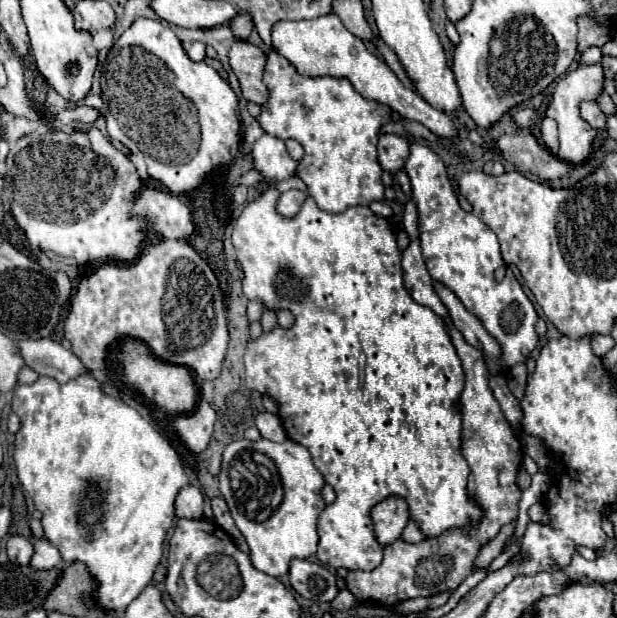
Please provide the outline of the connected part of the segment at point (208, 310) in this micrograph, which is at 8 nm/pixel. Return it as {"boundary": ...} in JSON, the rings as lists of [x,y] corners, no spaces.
{"boundary":[[[145,188],[143,194],[137,196],[131,208],[133,216],[141,216],[147,220],[151,230],[155,232],[155,242],[147,242],[141,248],[141,254],[131,262],[103,262],[97,266],[89,276],[83,276],[75,296],[69,300],[69,312],[63,320],[63,334],[71,342],[71,350],[91,372],[99,372],[107,368],[107,352],[111,344],[119,338],[137,338],[143,340],[151,352],[165,362],[171,364],[185,364],[189,366],[197,380],[215,380],[221,372],[221,362],[227,352],[227,320],[225,320],[225,306],[223,294],[219,290],[219,282],[207,262],[191,248],[189,236],[193,234],[193,212],[187,202],[163,188]]]}

